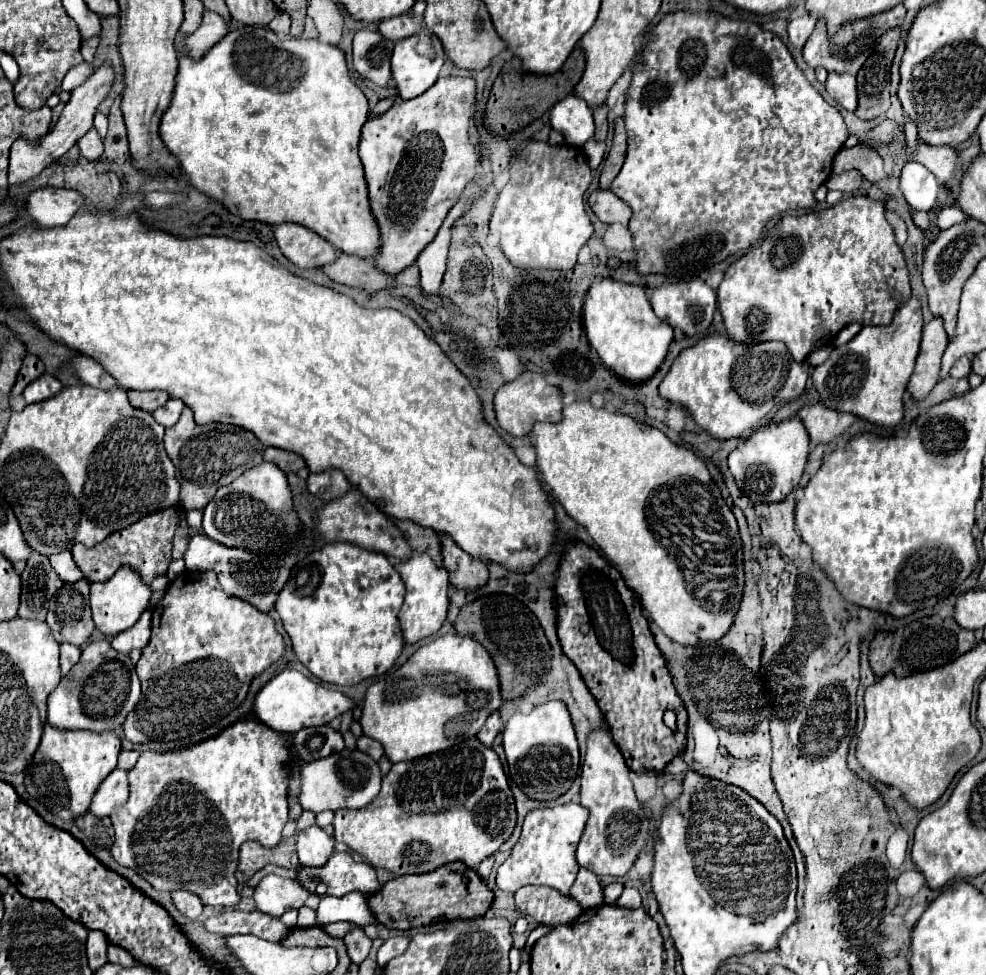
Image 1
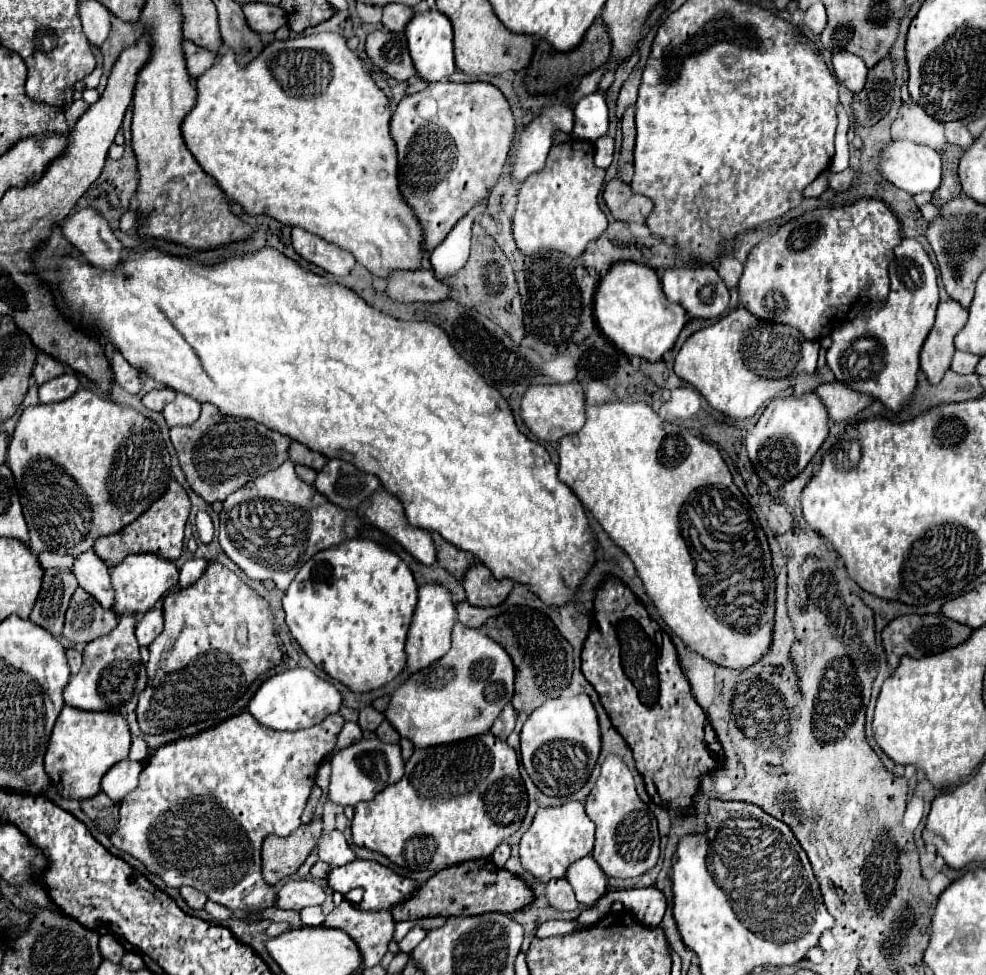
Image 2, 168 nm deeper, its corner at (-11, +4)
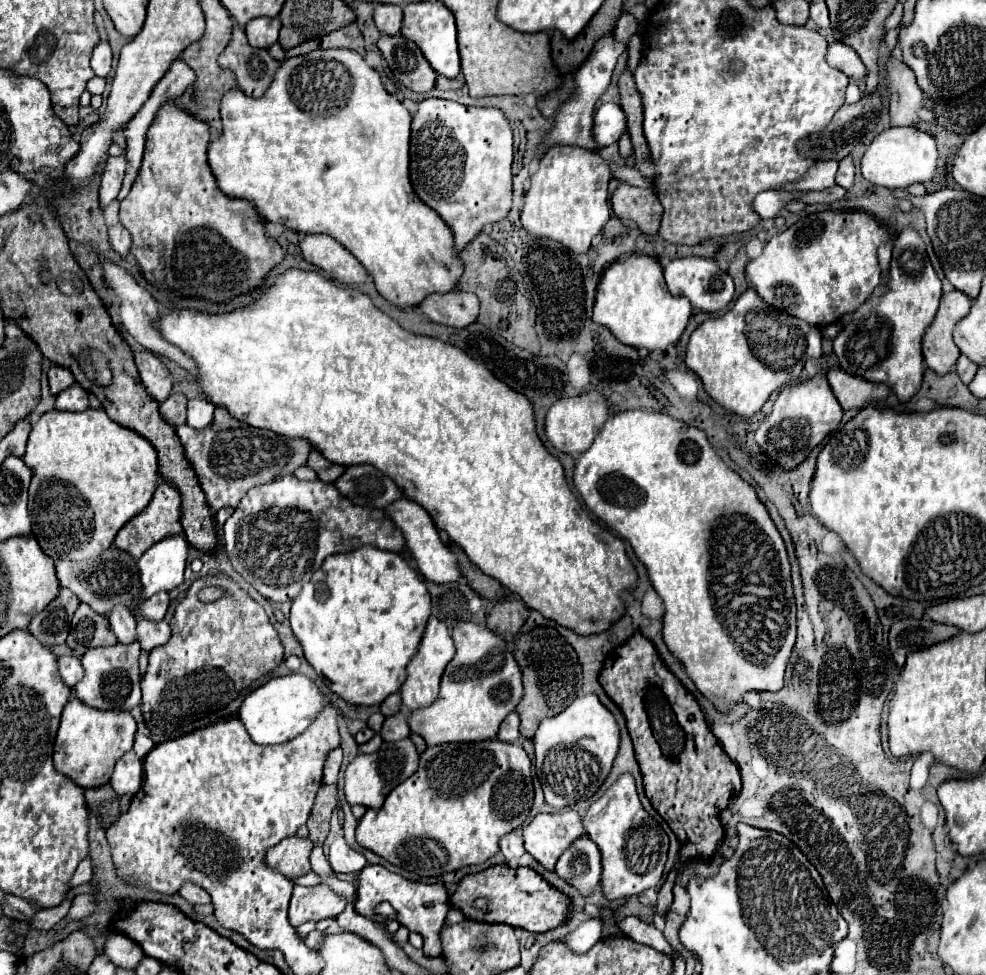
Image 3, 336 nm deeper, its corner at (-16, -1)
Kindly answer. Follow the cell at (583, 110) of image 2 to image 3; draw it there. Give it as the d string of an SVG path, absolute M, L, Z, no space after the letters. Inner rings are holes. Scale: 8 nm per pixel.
M602 104L594 114L594 138L600 146L610 146L626 132L626 114L618 104Z

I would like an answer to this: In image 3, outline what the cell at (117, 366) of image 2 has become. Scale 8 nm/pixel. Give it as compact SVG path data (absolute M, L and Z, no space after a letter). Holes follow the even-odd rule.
M148 350L134 352L134 360L138 366L140 378L146 386L146 390L150 392L150 396L158 402L164 402L170 396L172 384L174 384L174 378L172 378L170 370L166 368L166 364L158 356L154 358L154 354Z

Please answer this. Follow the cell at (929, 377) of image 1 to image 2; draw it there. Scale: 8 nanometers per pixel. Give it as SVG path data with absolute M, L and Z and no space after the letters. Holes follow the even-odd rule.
M953 299L939 303L937 321L921 349L921 371L927 375L931 385L937 385L949 369L951 357L955 353L953 339L965 327L965 323L967 311Z

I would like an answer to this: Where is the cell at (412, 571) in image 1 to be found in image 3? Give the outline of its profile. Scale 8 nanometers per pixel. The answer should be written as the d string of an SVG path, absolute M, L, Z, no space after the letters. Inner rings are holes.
M430 618L428 626L426 626L426 632L424 632L424 638L422 638L422 644L418 648L418 654L410 660L406 672L408 672L408 678L406 682L402 684L400 688L400 696L402 696L402 706L404 706L404 712L414 712L418 708L426 708L430 706L436 696L438 696L438 690L440 690L440 678L442 678L442 672L446 668L446 664L454 658L454 642L450 638L450 632L446 628L444 622L440 622L438 618Z

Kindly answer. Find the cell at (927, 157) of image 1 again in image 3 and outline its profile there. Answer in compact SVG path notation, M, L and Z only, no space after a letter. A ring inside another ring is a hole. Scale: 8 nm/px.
M892 56L888 58L888 64L886 64L886 88L890 92L890 120L892 120L892 126L916 126L916 120L918 120L918 114L916 110L922 108L922 92L920 92L920 86L916 84L916 76L914 72L900 60L894 60Z

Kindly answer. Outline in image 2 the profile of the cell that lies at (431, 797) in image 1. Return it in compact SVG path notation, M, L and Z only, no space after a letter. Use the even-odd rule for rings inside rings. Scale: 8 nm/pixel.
M483 733L449 745L415 749L405 763L403 779L395 787L387 787L387 791L375 795L373 801L355 805L351 829L355 845L383 853L399 867L435 873L449 865L489 857L499 843L521 827L525 811L527 791L519 775L517 753L505 741L495 739L495 735Z

